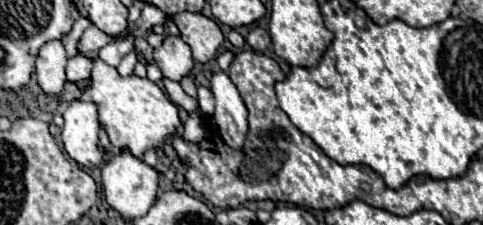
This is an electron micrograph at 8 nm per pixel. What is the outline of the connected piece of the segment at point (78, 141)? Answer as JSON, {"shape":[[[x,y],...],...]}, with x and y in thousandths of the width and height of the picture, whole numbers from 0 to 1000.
{"shape":[[[151,449],[135,502],[130,502],[130,564],[126,564],[126,627],[130,627],[130,662],[139,671],[139,689],[159,716],[168,742],[197,742],[213,716],[213,671],[201,644],[201,591],[209,573],[205,538],[201,538],[201,467],[193,458],[176,458],[176,449]]]}

